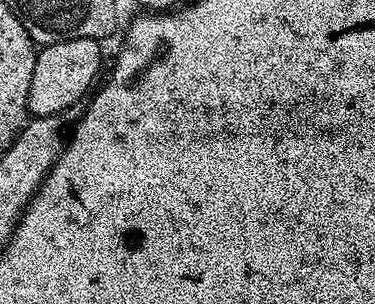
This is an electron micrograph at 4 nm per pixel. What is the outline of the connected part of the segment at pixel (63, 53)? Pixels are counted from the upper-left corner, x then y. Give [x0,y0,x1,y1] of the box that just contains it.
[28,39,102,117]

